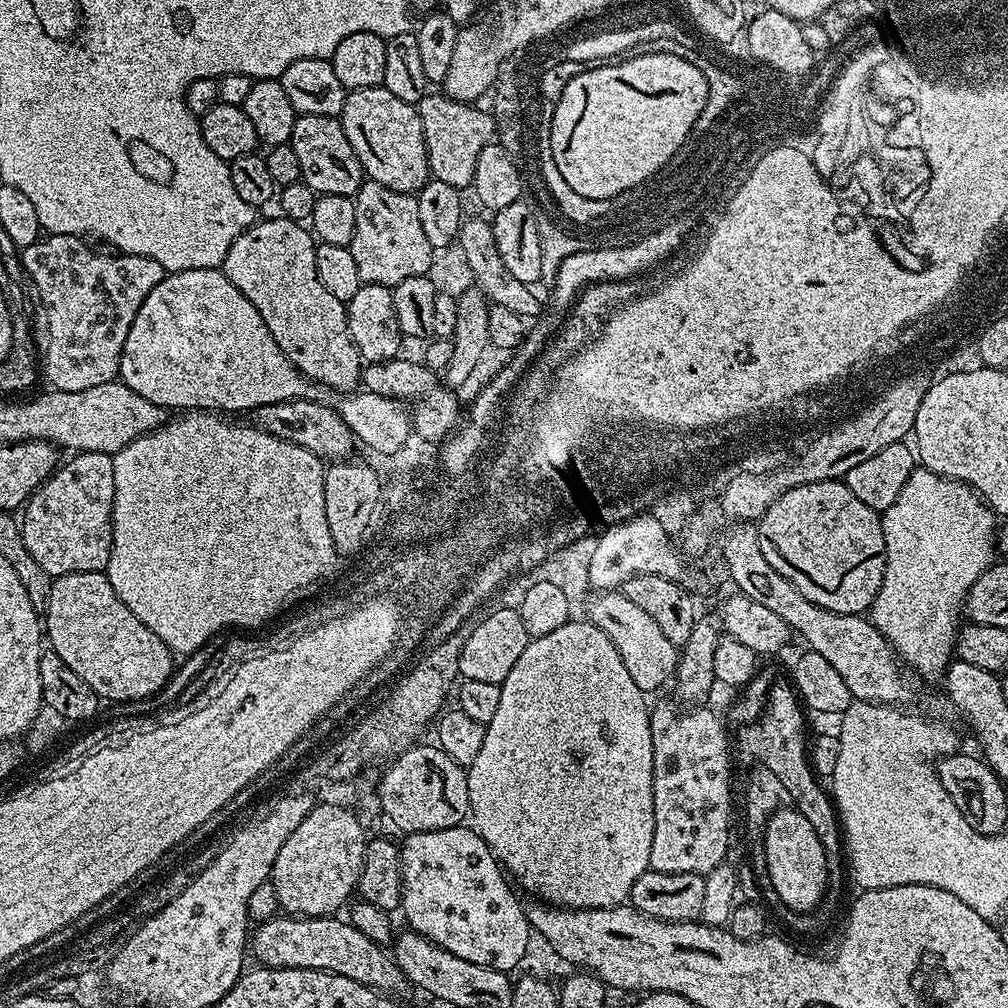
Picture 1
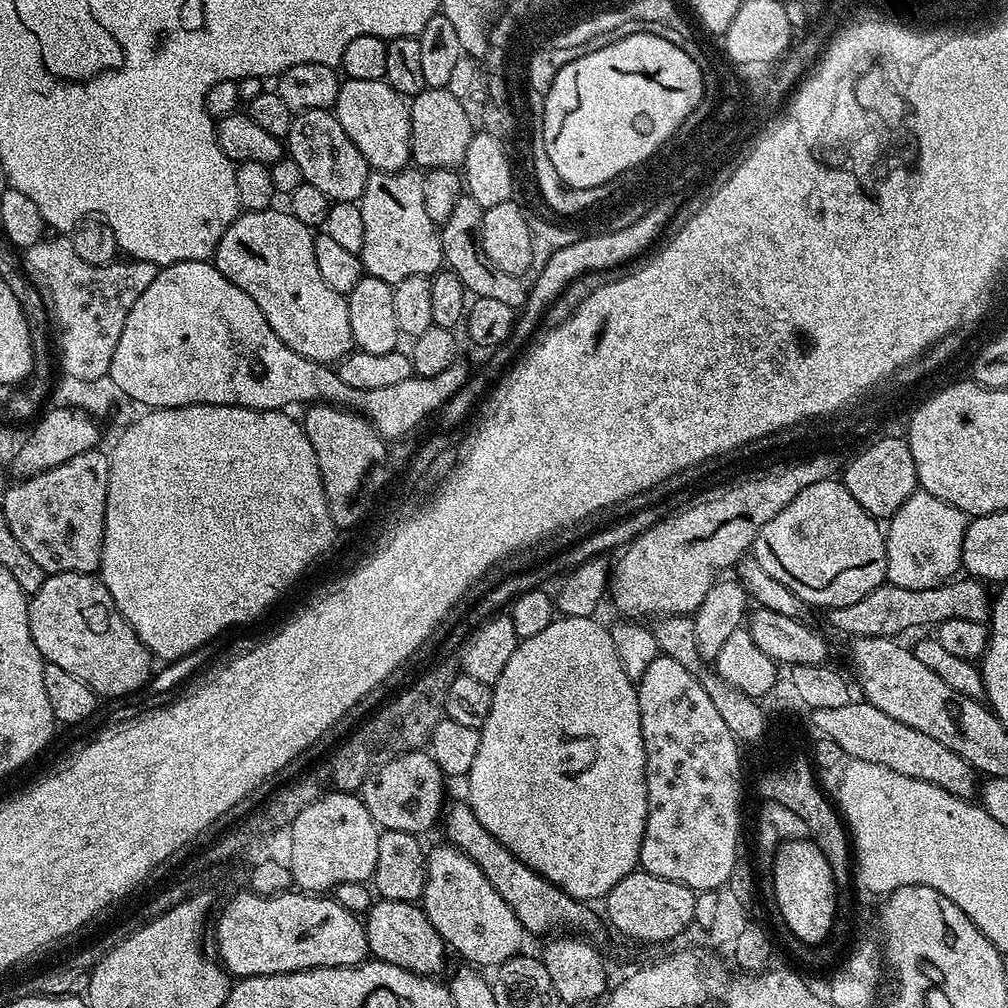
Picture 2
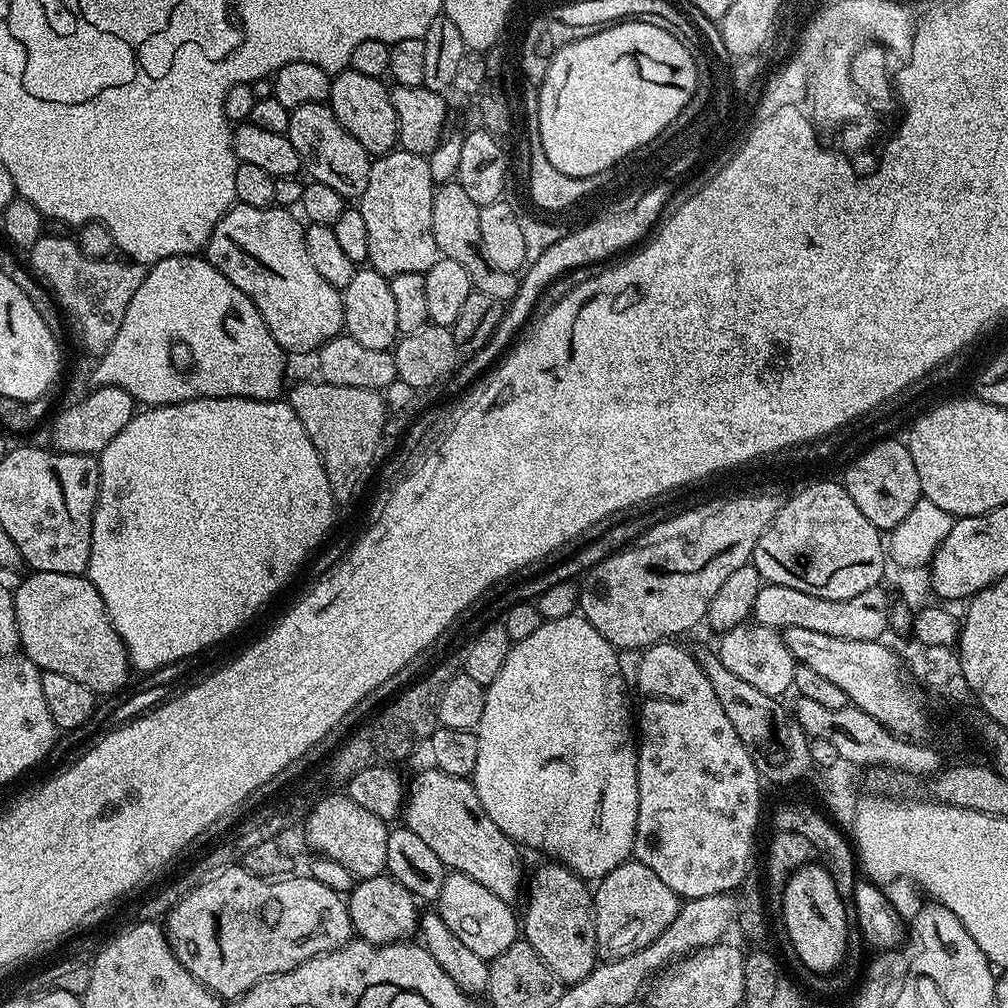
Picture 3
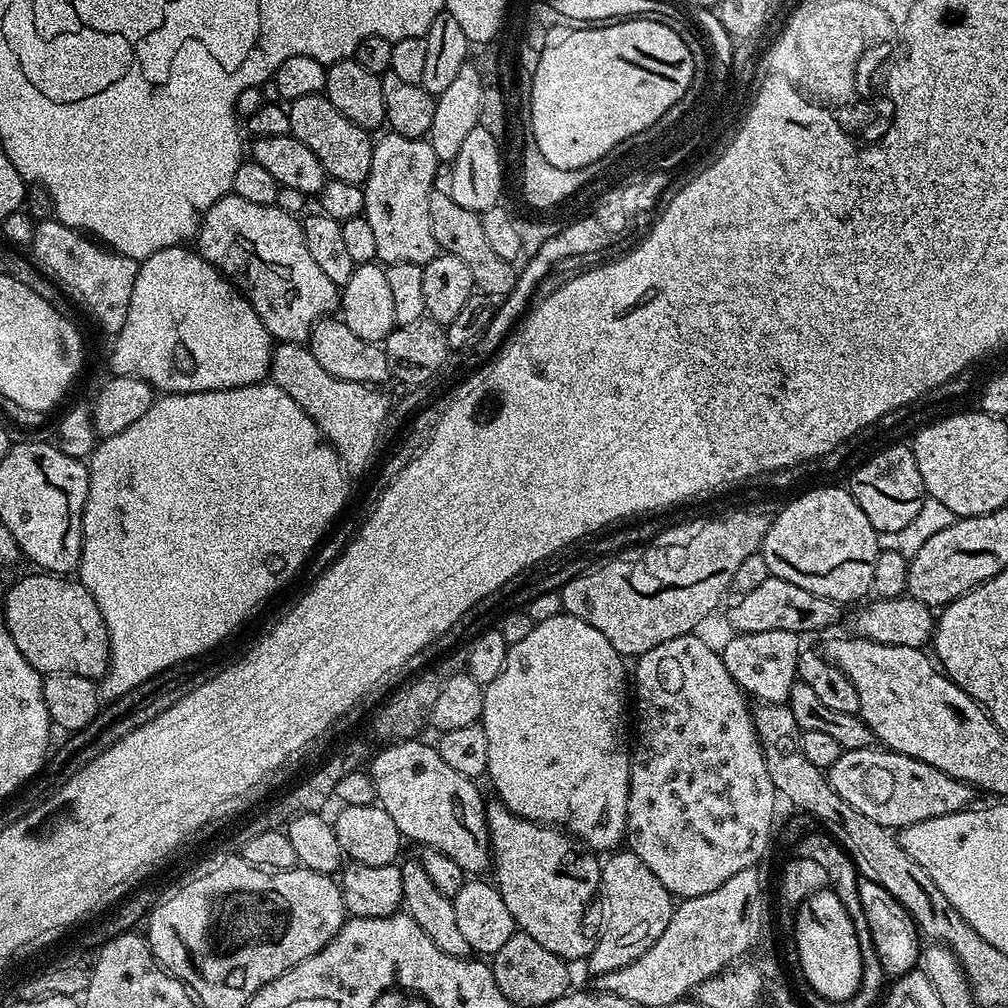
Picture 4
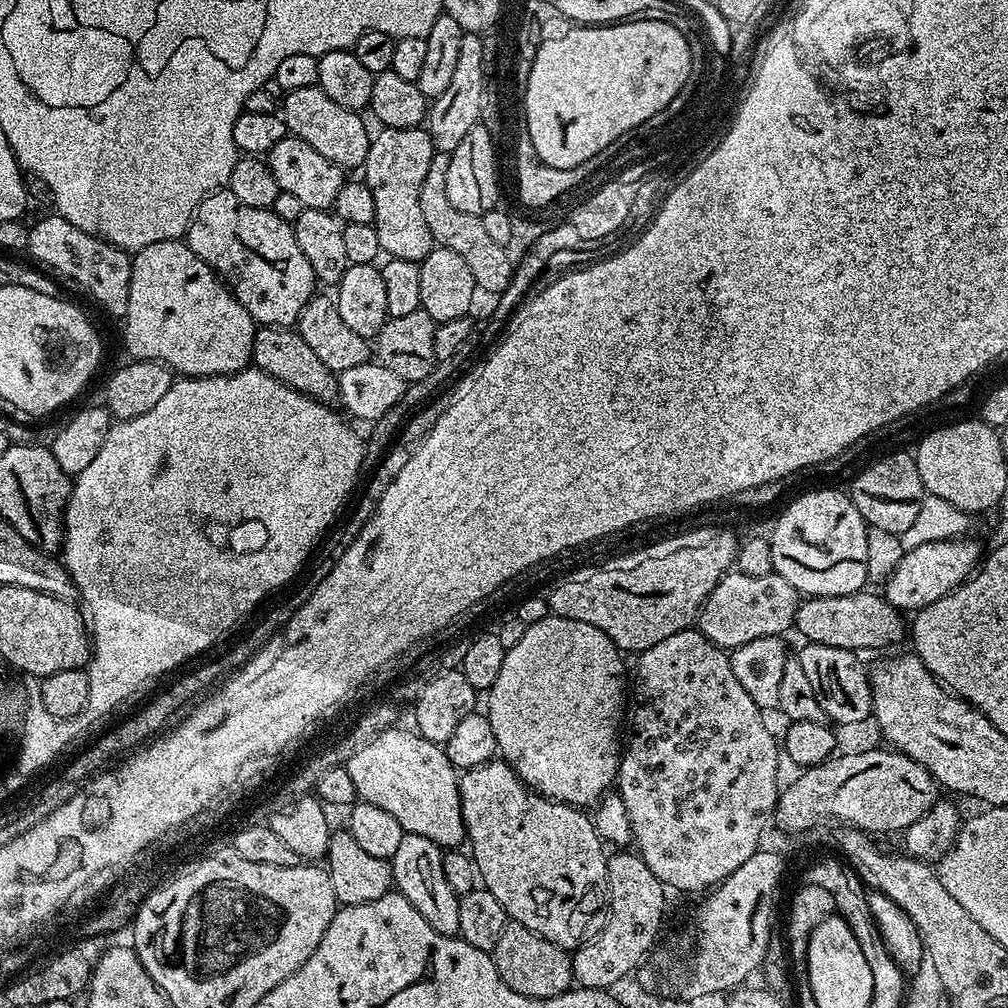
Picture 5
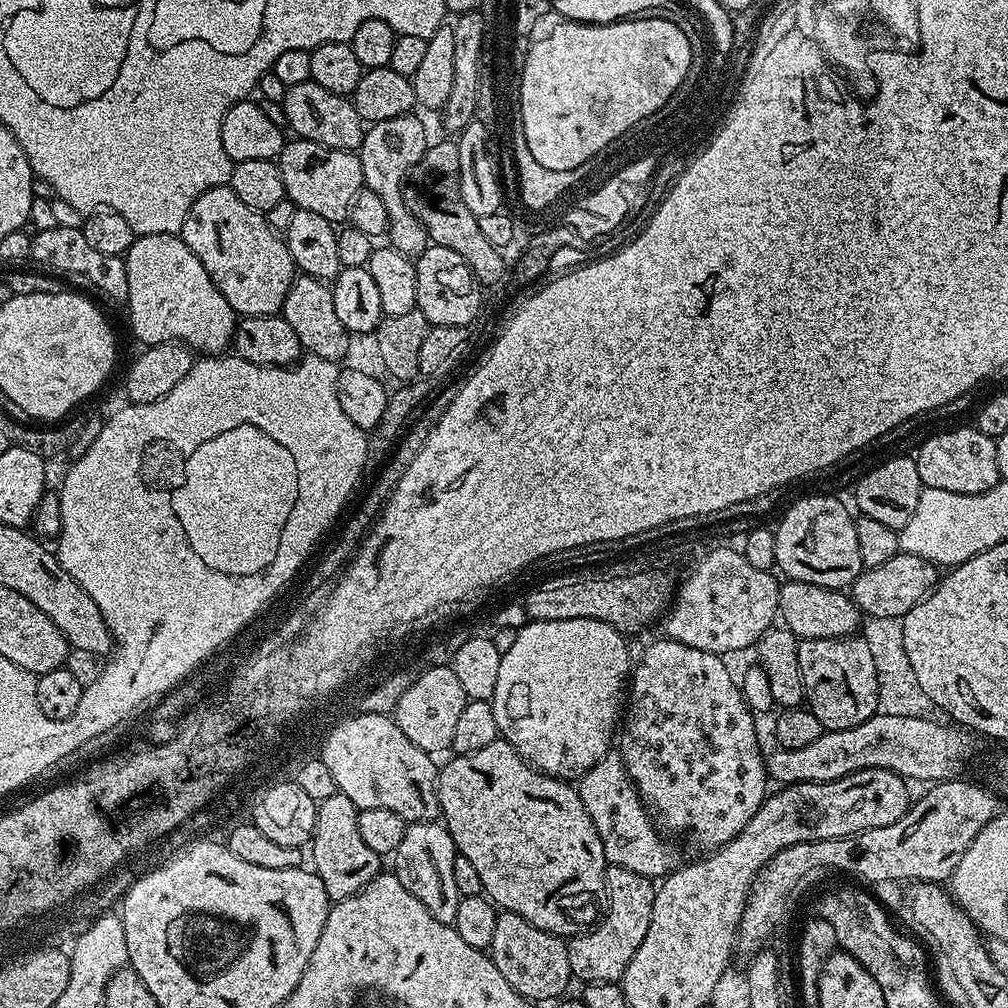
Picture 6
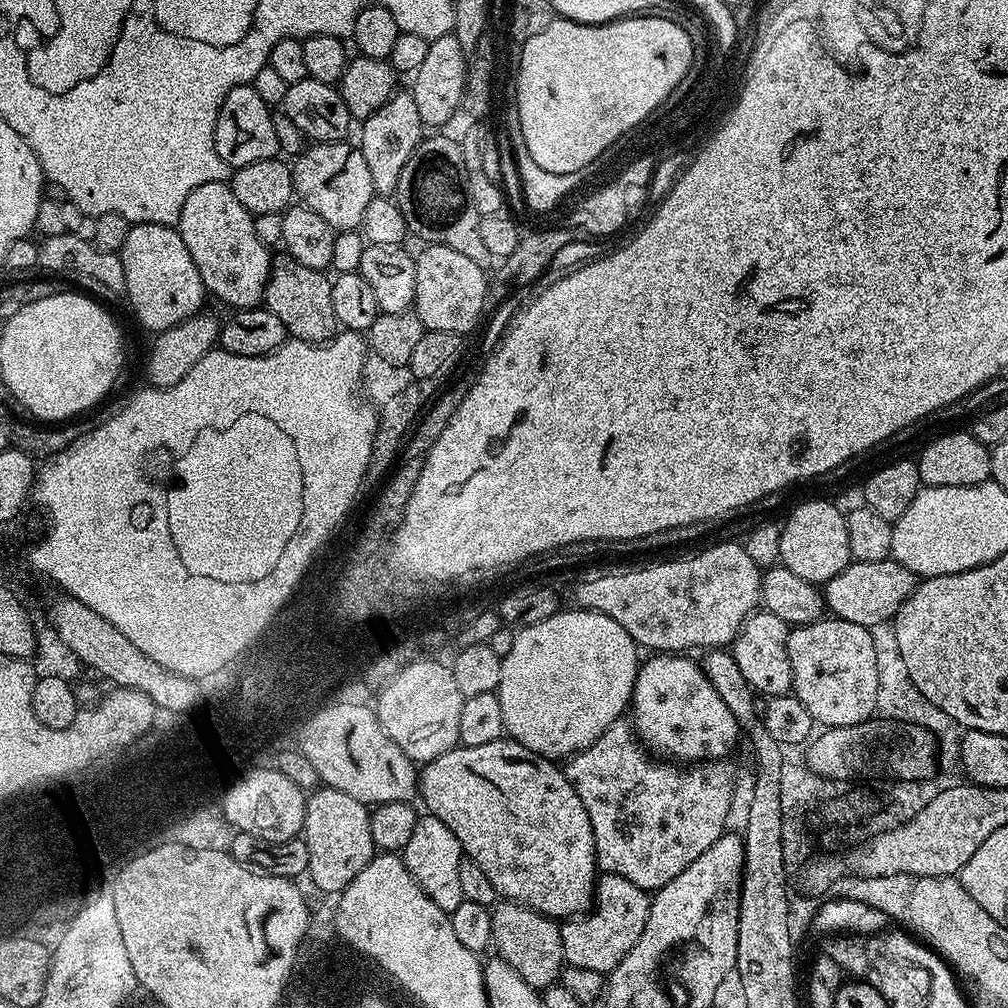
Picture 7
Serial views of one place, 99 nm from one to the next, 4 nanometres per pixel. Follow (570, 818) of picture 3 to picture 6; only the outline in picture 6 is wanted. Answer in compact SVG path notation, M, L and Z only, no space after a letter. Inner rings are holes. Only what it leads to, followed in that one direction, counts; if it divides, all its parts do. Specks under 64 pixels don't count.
M566 618L562 622L546 622L545 620L534 620L528 623L525 628L517 631L514 638L514 646L510 646L510 650L506 650L506 654L501 656L500 665L498 666L498 682L494 685L494 694L490 701L494 710L494 718L498 721L498 730L500 736L510 746L514 746L514 750L518 750L518 754L540 772L546 773L548 776L557 777L565 782L571 781L573 778L579 778L595 766L595 764L609 755L611 746L614 744L614 736L612 740L612 731L616 728L616 719L622 716L622 701L626 696L626 685L630 680L630 673L634 667L634 656L628 653L628 644L625 633L619 632L614 626L610 626L606 622L598 622L594 618Z

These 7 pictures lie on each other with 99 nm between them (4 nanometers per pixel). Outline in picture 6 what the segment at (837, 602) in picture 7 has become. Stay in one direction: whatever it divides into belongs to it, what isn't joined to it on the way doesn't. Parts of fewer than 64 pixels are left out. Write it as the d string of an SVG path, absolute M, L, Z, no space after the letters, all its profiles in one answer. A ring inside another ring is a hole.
M899 551L894 558L890 558L890 562L882 562L882 566L861 572L860 577L850 585L850 595L865 617L900 618L928 597L937 583L937 565Z

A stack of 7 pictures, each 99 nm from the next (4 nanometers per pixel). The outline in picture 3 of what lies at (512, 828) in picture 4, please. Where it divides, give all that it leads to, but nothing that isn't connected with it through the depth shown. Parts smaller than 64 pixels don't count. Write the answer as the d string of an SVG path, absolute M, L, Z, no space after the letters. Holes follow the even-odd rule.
M544 862L541 868L531 869L526 880L526 899L524 916L522 912L522 936L538 950L542 962L550 966L550 970L564 985L577 984L594 970L598 963L596 947L596 913L592 910L593 893L589 885L578 874L574 874L566 865L559 862Z

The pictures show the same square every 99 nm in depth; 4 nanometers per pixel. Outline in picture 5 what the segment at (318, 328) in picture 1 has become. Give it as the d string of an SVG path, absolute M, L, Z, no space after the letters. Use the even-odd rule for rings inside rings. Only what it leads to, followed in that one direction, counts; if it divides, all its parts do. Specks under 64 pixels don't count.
M227 190L211 192L196 208L186 243L227 284L257 325L265 328L292 328L317 291L316 275L298 247L292 225L282 222L271 208L242 206Z

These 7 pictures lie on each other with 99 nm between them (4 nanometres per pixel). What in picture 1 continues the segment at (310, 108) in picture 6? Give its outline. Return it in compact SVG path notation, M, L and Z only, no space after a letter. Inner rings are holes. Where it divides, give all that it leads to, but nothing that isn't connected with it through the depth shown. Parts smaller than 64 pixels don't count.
M322 114L297 115L290 143L302 169L301 180L317 194L355 197L364 185L364 167L358 154L354 154L354 146L350 146L350 138L346 138L346 130L342 130L337 117Z

